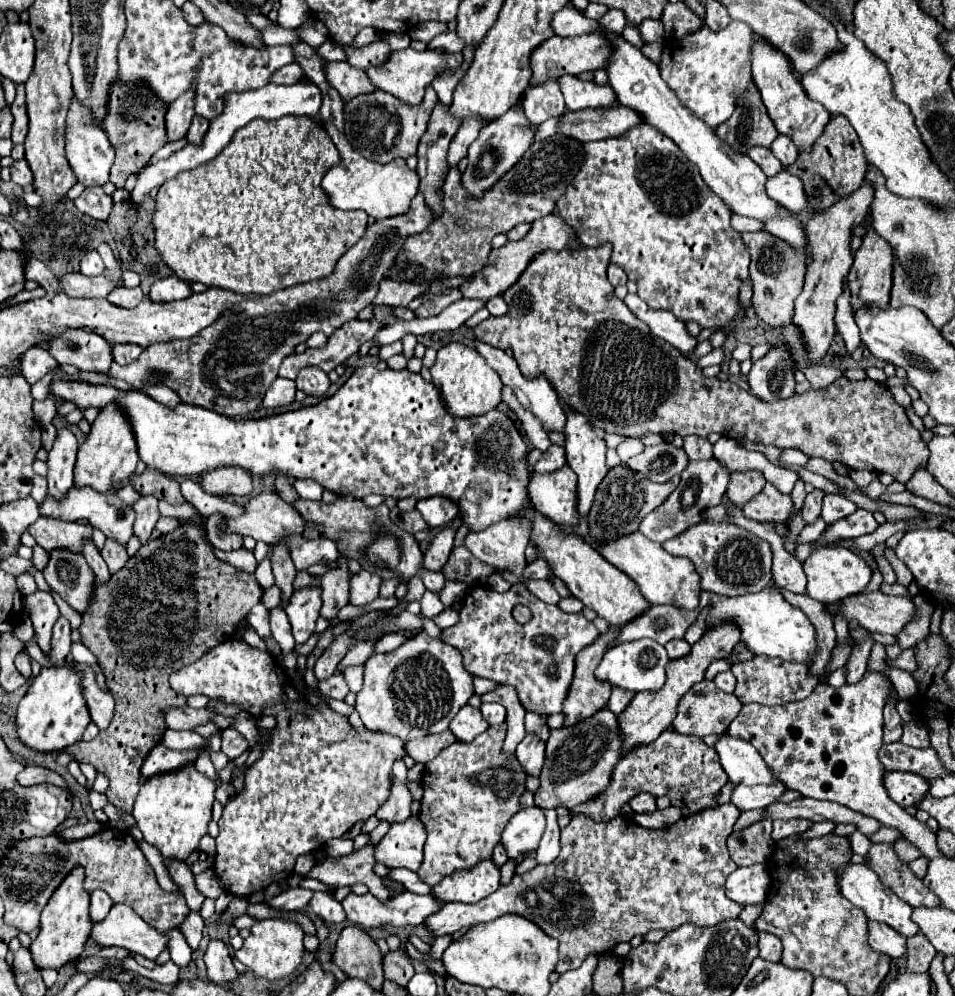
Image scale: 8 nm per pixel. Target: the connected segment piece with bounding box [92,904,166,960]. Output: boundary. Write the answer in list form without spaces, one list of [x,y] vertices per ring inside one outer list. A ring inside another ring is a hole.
[[[114,904],[102,922],[94,922],[92,938],[100,946],[122,946],[132,954],[156,960],[166,948],[166,936],[150,928],[126,904]]]

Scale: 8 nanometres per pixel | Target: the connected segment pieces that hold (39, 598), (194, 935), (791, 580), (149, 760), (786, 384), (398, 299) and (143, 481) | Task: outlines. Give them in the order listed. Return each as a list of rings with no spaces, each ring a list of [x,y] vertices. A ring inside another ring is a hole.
[[[40,590],[26,596],[24,606],[30,608],[30,618],[34,624],[34,632],[38,636],[38,646],[46,652],[46,648],[50,648],[52,626],[60,618],[60,610],[54,598],[48,592],[40,592]]]
[[[190,912],[186,916],[186,920],[180,924],[180,930],[186,934],[190,946],[196,950],[200,938],[202,938],[202,930],[204,930],[204,918],[200,916],[200,912]]]
[[[726,494],[722,498],[722,503],[728,506],[728,512],[730,512],[728,521],[730,523],[745,528],[770,544],[772,554],[774,554],[772,572],[776,576],[776,586],[790,590],[790,592],[806,592],[804,590],[806,588],[806,576],[802,572],[802,564],[790,552],[786,552],[784,540],[772,528],[766,528],[764,524],[758,524],[757,521],[747,519],[742,510],[728,500]]]
[[[158,744],[144,760],[141,767],[141,775],[144,778],[150,778],[150,776],[156,776],[156,774],[162,774],[162,772],[170,772],[174,768],[182,768],[190,762],[194,762],[198,756],[198,750],[190,750],[190,752],[174,752],[174,750],[168,750],[166,746]]]
[[[786,342],[770,346],[766,356],[752,364],[748,374],[750,392],[762,400],[778,400],[794,394],[794,370],[796,364],[792,360],[792,352]]]
[[[384,278],[380,282],[380,292],[374,298],[374,304],[386,304],[386,306],[408,306],[422,290],[428,286],[424,284],[412,284],[412,282],[392,282]]]
[[[148,468],[144,474],[134,474],[130,478],[130,484],[134,486],[134,490],[138,494],[152,494],[158,500],[166,500],[168,504],[174,504],[174,506],[186,504],[182,492],[180,492],[180,484],[174,478],[170,478],[158,470]]]

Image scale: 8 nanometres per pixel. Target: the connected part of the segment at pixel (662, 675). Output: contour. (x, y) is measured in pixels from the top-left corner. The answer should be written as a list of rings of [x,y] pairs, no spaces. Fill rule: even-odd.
[[[642,638],[642,640],[634,640],[634,642],[622,642],[622,644],[610,648],[604,654],[600,666],[596,668],[596,676],[600,680],[608,680],[612,686],[626,688],[632,692],[644,692],[644,690],[662,688],[662,684],[666,680],[668,662],[670,662],[670,658],[662,644],[658,644],[652,638]]]

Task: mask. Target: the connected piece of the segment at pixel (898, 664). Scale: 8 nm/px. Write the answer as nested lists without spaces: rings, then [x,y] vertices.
[[[908,648],[908,650],[904,650],[896,660],[889,660],[886,657],[885,661],[889,662],[894,668],[906,670],[908,672],[916,672],[916,670],[918,670],[918,662],[916,662],[914,656],[916,656],[916,654],[914,654],[914,648]]]

